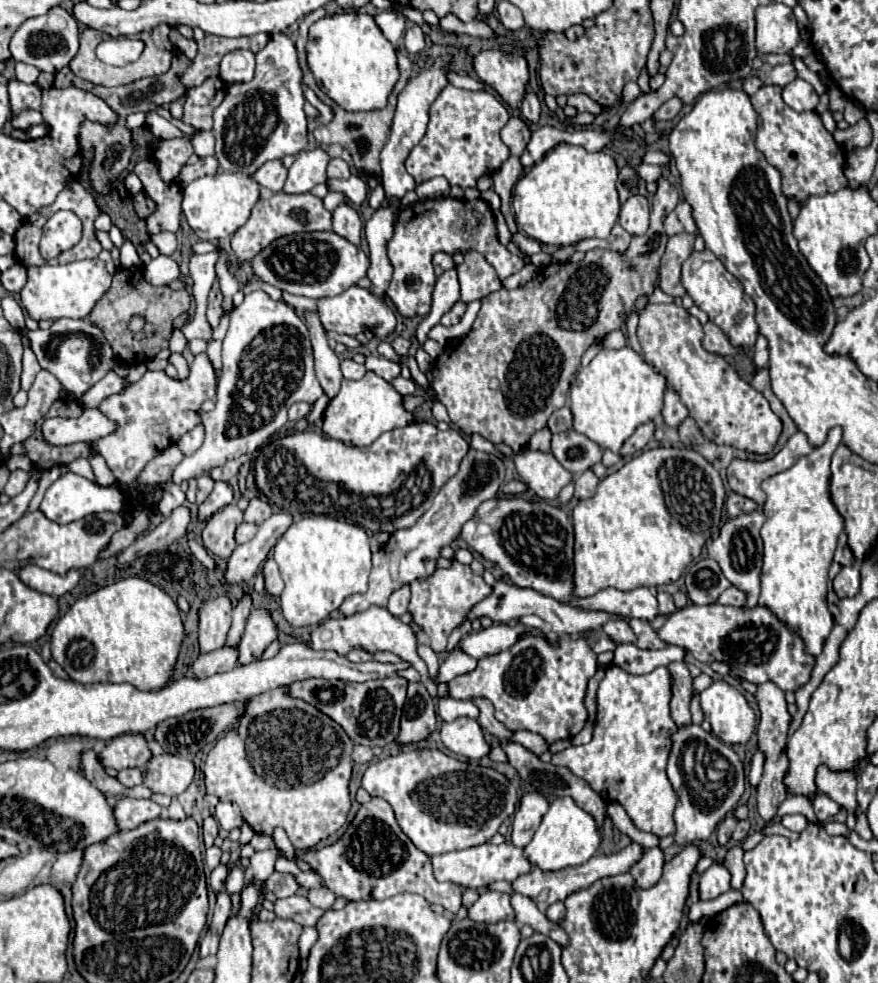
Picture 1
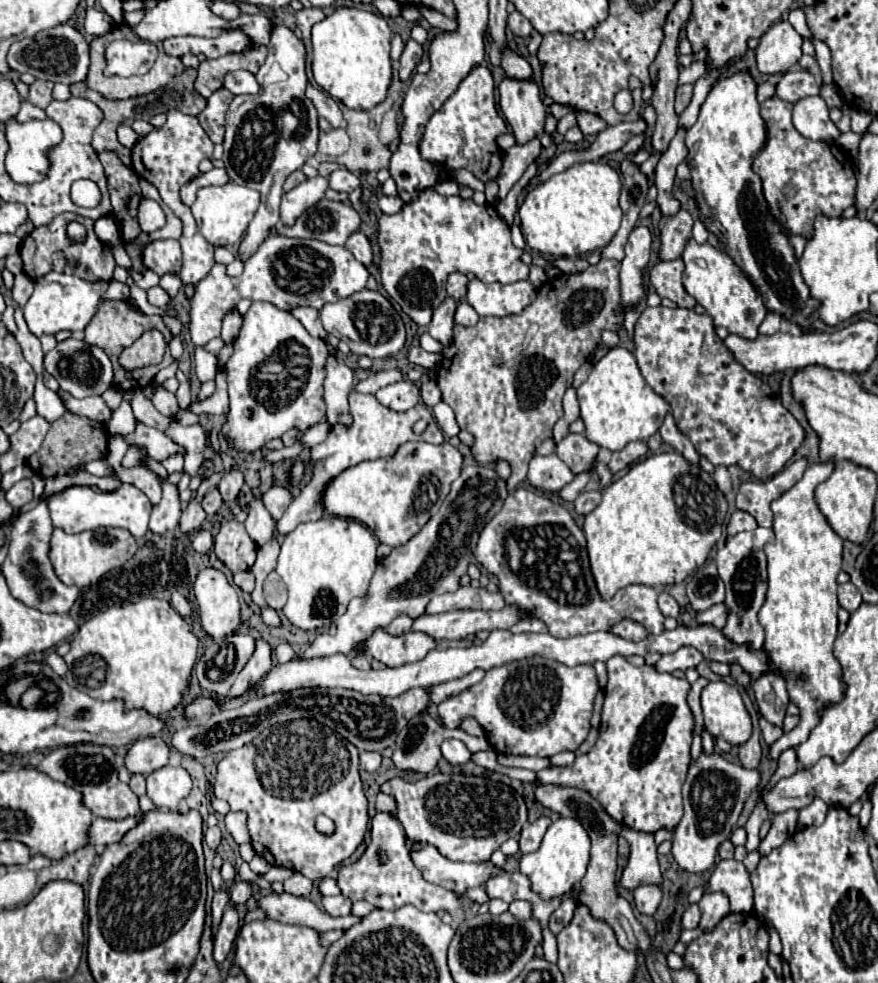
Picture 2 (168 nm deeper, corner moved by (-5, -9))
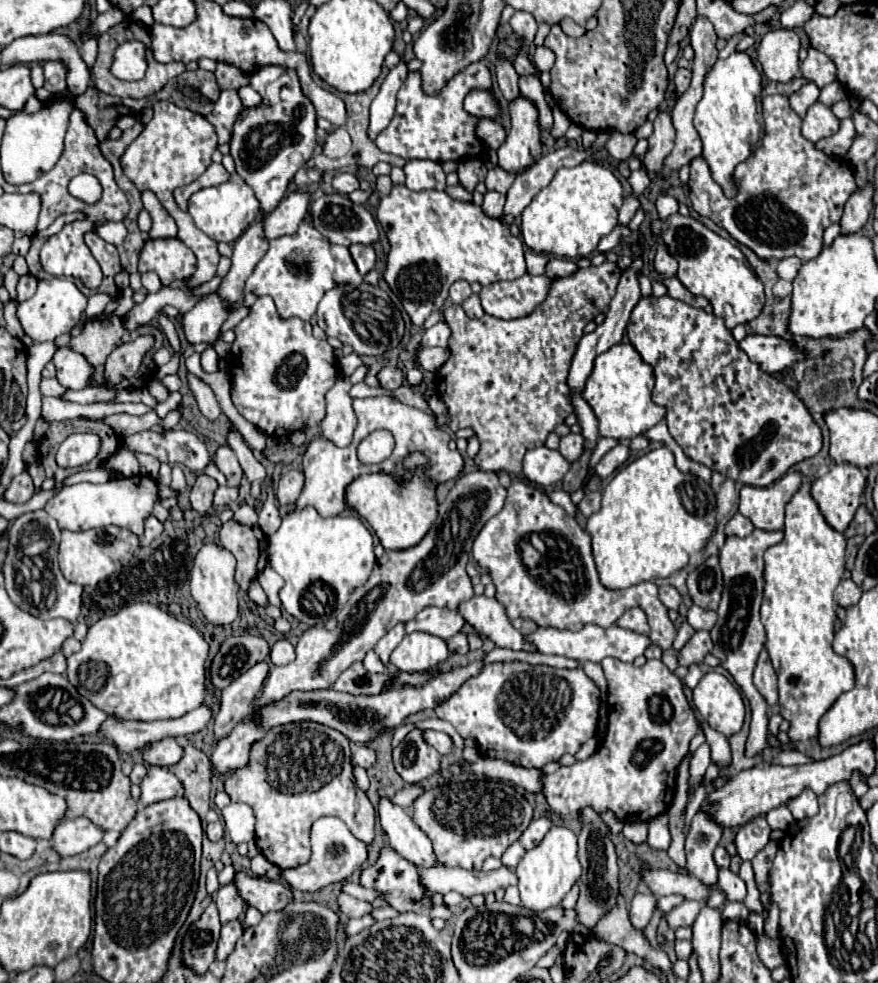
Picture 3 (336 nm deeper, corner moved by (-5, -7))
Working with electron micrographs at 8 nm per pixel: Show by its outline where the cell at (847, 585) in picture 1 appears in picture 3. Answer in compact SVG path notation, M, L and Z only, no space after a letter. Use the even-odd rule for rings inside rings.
M842 579L840 585L836 587L834 599L836 599L838 605L850 607L850 605L856 605L856 603L858 603L860 595L862 595L862 589L860 589L852 579Z

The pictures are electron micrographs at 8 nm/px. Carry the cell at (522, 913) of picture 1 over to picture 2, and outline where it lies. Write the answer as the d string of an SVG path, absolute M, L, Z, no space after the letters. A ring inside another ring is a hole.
M512 901L512 903L510 903L510 913L512 913L514 917L518 917L520 921L524 921L528 915L532 915L532 913L530 913L530 903L528 903L528 901Z

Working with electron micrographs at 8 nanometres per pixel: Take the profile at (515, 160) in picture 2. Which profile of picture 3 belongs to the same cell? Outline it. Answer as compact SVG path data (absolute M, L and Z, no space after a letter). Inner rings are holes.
M488 191L488 193L484 195L482 211L484 211L486 215L490 215L492 219L500 219L502 209L504 209L504 195L500 195L500 193L496 193L496 191Z

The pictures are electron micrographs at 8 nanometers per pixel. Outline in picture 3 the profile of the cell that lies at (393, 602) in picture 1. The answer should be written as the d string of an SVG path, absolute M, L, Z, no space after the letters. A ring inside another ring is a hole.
M398 623L398 625L394 625L380 641L378 641L378 645L376 645L376 653L378 653L378 657L382 659L382 663L388 667L388 663L390 663L390 653L394 651L394 647L400 643L404 639L404 625L402 623Z

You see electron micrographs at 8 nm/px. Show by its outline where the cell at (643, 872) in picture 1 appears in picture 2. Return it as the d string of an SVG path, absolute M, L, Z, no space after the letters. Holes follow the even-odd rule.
M640 885L638 889L634 889L636 907L644 915L654 915L654 911L660 905L660 899L662 899L660 885Z

